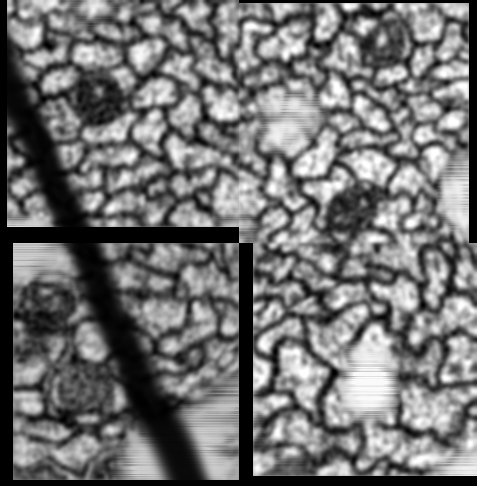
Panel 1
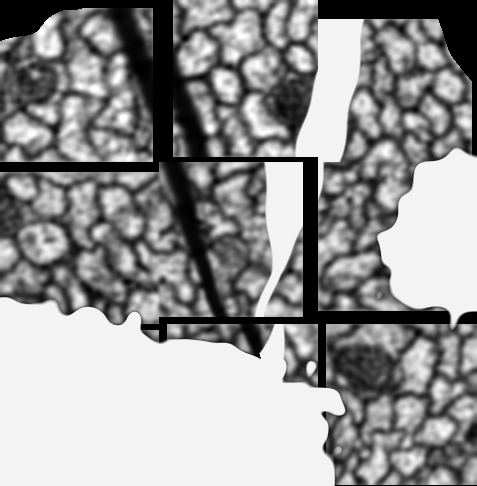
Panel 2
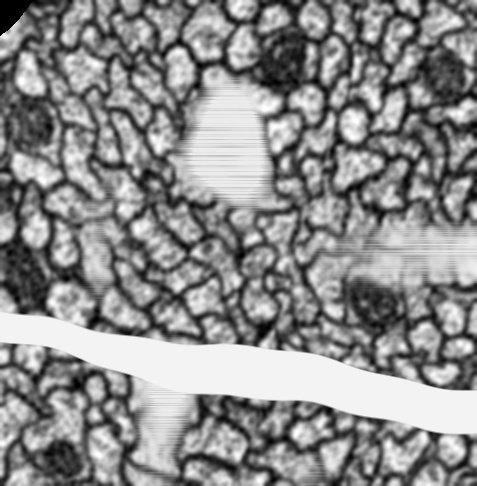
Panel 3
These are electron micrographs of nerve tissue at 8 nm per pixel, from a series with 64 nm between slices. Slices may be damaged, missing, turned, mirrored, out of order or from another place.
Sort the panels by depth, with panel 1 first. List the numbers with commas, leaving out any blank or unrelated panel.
1, 2, 3

